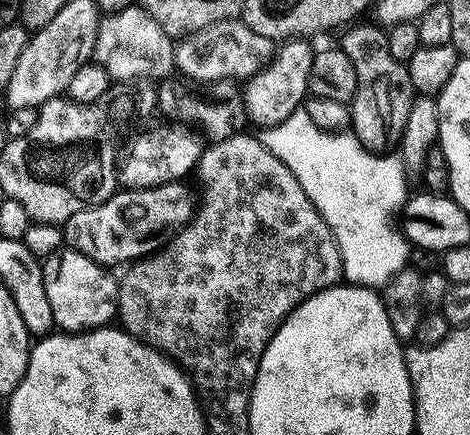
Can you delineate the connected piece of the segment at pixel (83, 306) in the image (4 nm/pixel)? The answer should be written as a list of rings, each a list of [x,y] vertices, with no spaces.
[[[60,248],[52,252],[50,257],[42,259],[43,279],[45,280],[45,296],[49,296],[49,306],[53,308],[55,326],[63,332],[86,332],[106,327],[110,318],[116,317],[119,308],[119,282],[110,269],[99,266],[89,256],[70,248]]]

